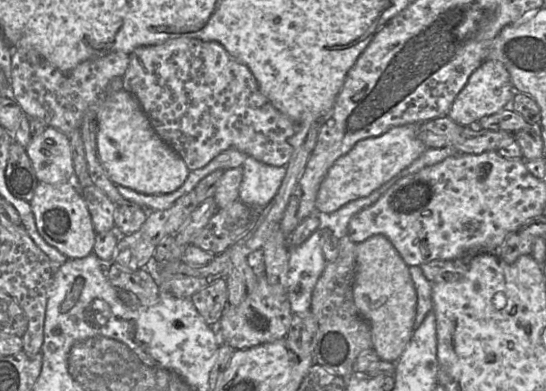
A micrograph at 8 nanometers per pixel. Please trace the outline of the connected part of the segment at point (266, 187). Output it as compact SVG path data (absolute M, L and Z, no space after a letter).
M248 156L242 165L239 200L256 208L266 207L276 196L286 175L286 166L274 166Z

